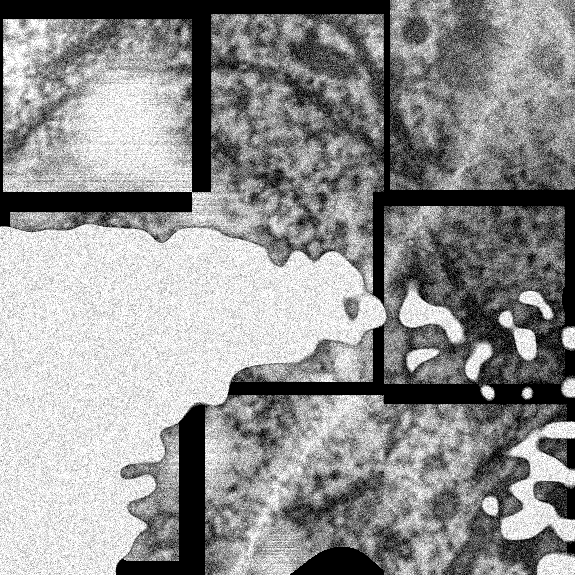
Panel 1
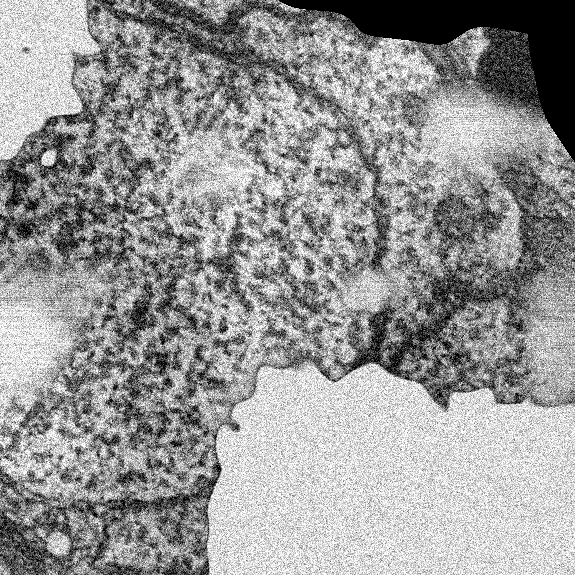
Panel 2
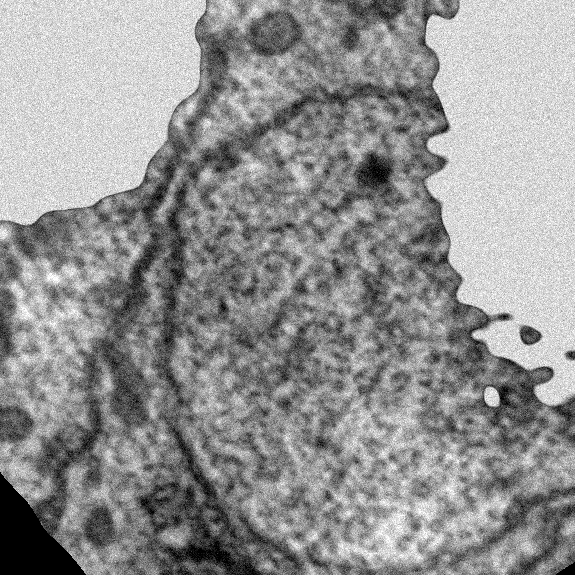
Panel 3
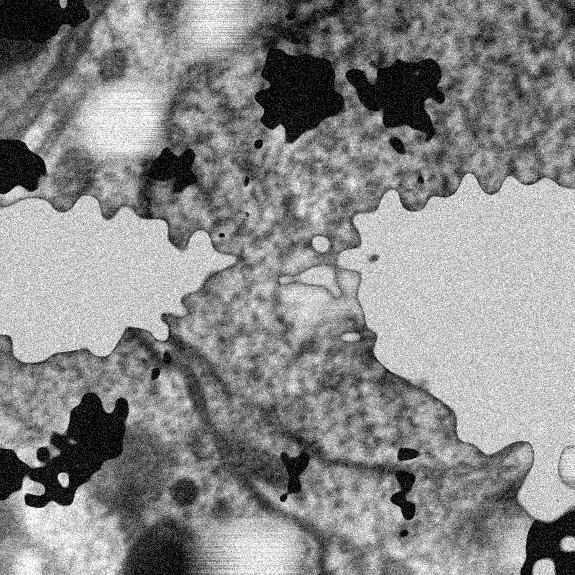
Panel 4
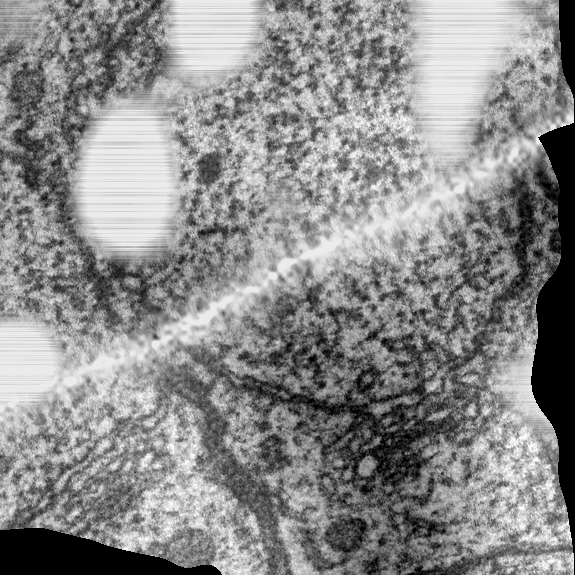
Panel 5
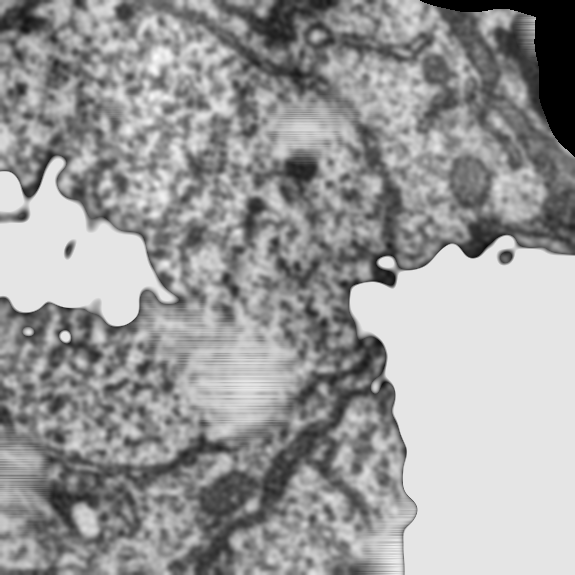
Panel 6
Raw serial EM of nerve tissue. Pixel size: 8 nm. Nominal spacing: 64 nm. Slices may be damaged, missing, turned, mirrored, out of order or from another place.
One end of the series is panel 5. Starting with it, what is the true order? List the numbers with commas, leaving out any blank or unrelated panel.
5, 6, 3, 1, 4, 2

